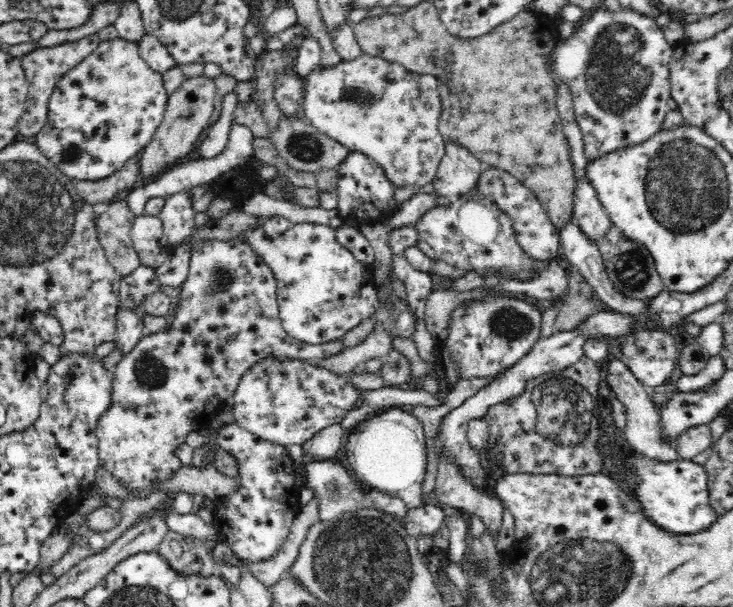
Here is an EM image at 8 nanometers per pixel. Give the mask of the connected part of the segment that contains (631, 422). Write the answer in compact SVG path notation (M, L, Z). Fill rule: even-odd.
M628 372L628 379L608 380L607 382L610 389L616 393L616 399L620 400L626 407L626 425L623 431L626 442L632 446L634 451L648 459L664 461L664 463L679 459L674 444L662 441L662 432L659 428L661 426L659 424L660 414L648 389L636 380L631 372Z

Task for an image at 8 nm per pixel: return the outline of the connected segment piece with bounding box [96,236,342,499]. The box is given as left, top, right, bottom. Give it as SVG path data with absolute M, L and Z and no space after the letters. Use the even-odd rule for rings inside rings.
M245 236L228 238L228 240L196 240L190 252L188 276L176 290L178 294L178 304L171 306L172 312L169 315L169 324L166 329L160 332L149 332L143 336L133 346L133 349L126 354L116 365L116 372L113 372L112 381L112 406L102 414L97 421L96 436L99 440L99 462L102 469L110 472L112 477L118 479L118 483L126 489L128 499L147 498L157 488L161 482L173 477L180 468L184 467L178 456L176 449L184 443L184 439L190 432L203 433L212 423L214 418L222 411L225 402L232 400L236 394L236 388L240 384L240 379L254 366L261 363L265 358L274 357L280 361L286 359L296 359L300 361L312 362L316 359L330 358L342 350L341 341L332 341L324 344L306 344L293 339L284 331L280 317L278 317L278 303L276 303L276 279L270 267L263 261L261 256L247 243Z

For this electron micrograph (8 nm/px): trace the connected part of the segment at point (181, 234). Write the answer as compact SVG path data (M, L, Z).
M184 192L165 197L159 217L165 238L168 239L168 244L172 248L180 246L192 234L195 214L196 210Z

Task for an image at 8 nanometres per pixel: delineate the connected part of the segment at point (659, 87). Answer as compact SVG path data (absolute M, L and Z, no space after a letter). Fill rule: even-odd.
M600 6L590 11L578 24L576 32L569 37L568 40L557 44L550 62L553 76L566 84L572 95L572 107L580 127L582 153L586 157L586 166L605 154L646 142L660 131L660 124L670 111L668 66L672 60L674 46L670 46L666 41L655 19L627 9L612 13L604 6Z

